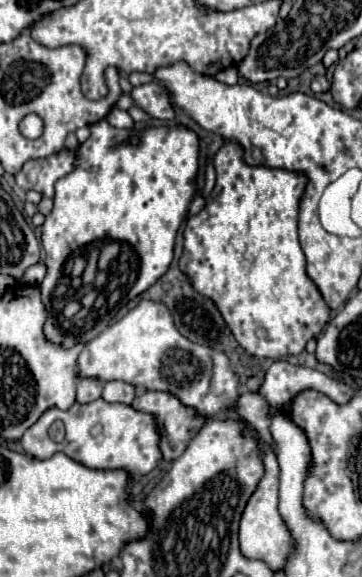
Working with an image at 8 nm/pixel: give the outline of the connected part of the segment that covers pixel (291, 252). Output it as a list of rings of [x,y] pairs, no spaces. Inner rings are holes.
[[[227,142],[225,146],[221,146],[221,150],[215,154],[213,158],[215,164],[215,172],[217,172],[217,180],[215,180],[215,188],[211,192],[211,198],[207,200],[205,208],[191,216],[185,224],[183,230],[183,254],[179,258],[179,270],[189,278],[189,282],[193,284],[193,288],[211,298],[215,302],[215,306],[221,310],[221,316],[225,318],[227,326],[233,330],[233,336],[237,338],[237,342],[241,342],[241,346],[257,356],[257,358],[283,358],[283,356],[291,356],[291,354],[301,354],[305,350],[305,344],[313,338],[319,336],[323,326],[329,322],[331,318],[331,308],[327,306],[327,302],[323,300],[321,292],[317,290],[317,286],[313,284],[313,280],[307,276],[305,272],[305,254],[299,246],[299,238],[297,238],[297,214],[299,214],[299,200],[305,192],[305,186],[309,182],[309,178],[303,172],[289,172],[283,168],[269,168],[269,166],[249,166],[243,158],[243,146],[237,142]]]

